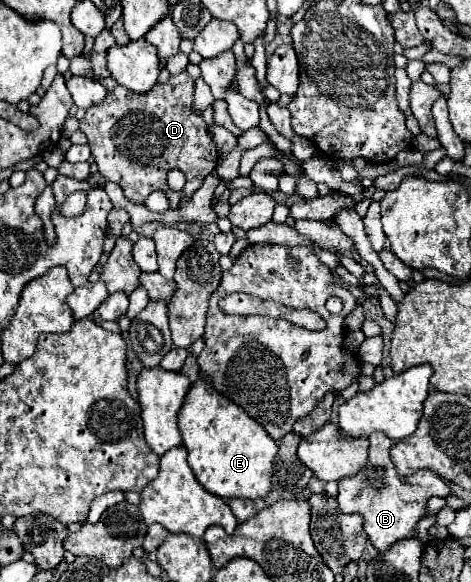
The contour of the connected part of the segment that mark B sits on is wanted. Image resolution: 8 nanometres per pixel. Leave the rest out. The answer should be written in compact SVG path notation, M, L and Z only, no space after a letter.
M383 433L369 435L369 461L361 469L361 473L339 481L339 509L343 513L359 513L363 517L363 529L369 535L371 545L385 553L391 545L401 539L417 537L419 519L427 517L427 501L431 497L449 497L449 485L441 481L441 477L429 473L429 469L421 469L421 473L413 473L413 477L397 477L397 471L389 459L391 441Z

